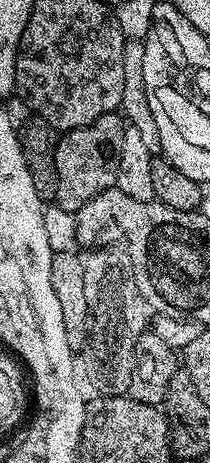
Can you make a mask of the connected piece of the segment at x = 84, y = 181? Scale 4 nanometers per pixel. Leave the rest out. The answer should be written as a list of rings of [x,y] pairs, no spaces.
[[[117,111],[100,114],[96,122],[73,128],[68,132],[68,140],[58,142],[56,146],[56,194],[53,203],[60,210],[76,213],[84,202],[92,201],[96,194],[115,187],[118,183],[118,168],[114,160],[120,160],[120,142],[124,142],[124,130],[127,125]]]

